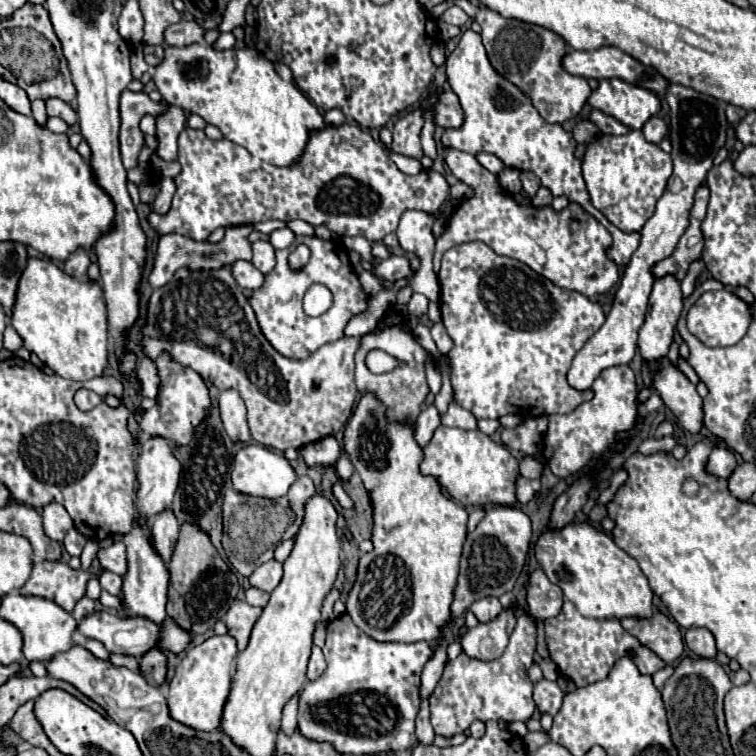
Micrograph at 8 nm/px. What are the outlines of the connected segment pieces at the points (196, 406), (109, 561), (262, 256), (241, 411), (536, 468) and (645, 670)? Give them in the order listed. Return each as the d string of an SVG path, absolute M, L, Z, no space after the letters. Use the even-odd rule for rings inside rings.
M159 354L155 362L159 368L159 378L161 378L157 404L143 414L139 426L147 434L169 438L173 442L173 446L187 444L195 432L195 426L199 422L203 422L207 408L211 406L209 390L207 390L203 378L195 370L191 370L189 366L181 366L179 362L173 362L173 358L169 358L169 354Z
M115 540L113 546L105 548L105 550L99 550L97 554L101 566L109 572L115 572L119 576L125 576L125 570L127 570L127 554L125 554L125 544L121 540Z
M255 242L253 244L253 266L261 272L271 272L273 266L275 266L275 250L269 242Z
M223 390L221 392L219 410L221 410L221 420L225 424L229 438L233 438L235 442L249 442L251 434L247 428L245 404L243 404L243 398L239 396L237 390Z
M525 458L521 460L521 476L523 478L539 478L541 476L541 462L539 460L533 460L533 458Z
M635 644L635 658L633 660L635 660L641 674L655 674L657 670L661 670L665 666L665 662L657 654L653 654L649 648L637 646L637 644Z

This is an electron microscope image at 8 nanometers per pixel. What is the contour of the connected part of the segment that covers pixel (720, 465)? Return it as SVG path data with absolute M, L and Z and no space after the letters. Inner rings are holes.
M715 446L711 456L709 456L709 464L707 470L719 478L729 478L729 474L737 468L737 456L733 454L733 450L729 448L719 448Z

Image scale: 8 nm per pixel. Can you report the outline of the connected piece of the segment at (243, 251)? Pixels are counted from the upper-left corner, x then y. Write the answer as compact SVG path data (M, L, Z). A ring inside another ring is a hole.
M249 224L229 226L225 232L225 238L221 242L209 242L209 240L197 242L197 240L185 238L181 234L161 236L155 264L153 264L153 272L149 276L149 284L153 288L165 286L173 278L177 268L187 268L191 272L195 272L195 270L219 270L219 268L231 268L233 262L237 262L237 260L251 260L251 244L247 240L247 236L251 232L253 232L253 226L249 226Z

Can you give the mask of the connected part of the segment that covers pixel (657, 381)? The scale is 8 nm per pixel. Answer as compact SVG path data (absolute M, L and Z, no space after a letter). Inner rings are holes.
M667 358L663 360L663 370L653 374L653 386L687 432L697 434L703 428L703 398L687 376L671 366Z

